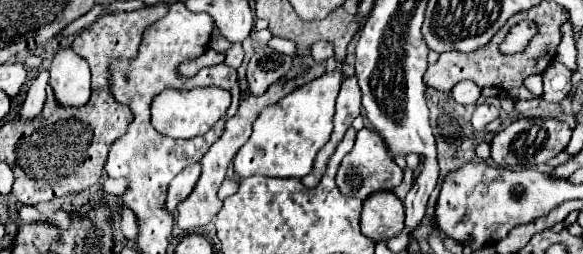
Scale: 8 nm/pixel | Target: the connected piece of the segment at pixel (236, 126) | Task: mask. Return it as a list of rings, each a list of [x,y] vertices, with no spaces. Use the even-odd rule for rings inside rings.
[[[317,63],[317,65],[313,65],[303,77],[295,77],[295,79],[291,79],[291,81],[287,81],[287,83],[283,83],[283,81],[281,81],[281,83],[275,83],[275,87],[269,87],[263,95],[259,95],[259,97],[247,95],[247,97],[241,101],[237,115],[231,117],[231,119],[225,123],[225,133],[219,137],[219,141],[217,141],[213,147],[209,147],[209,151],[207,151],[205,157],[201,159],[203,175],[201,175],[199,183],[195,185],[193,193],[191,193],[185,201],[181,201],[179,207],[177,207],[175,223],[179,225],[179,229],[183,229],[185,233],[189,233],[189,231],[193,231],[193,229],[197,229],[197,227],[205,227],[205,225],[219,213],[219,209],[223,207],[223,201],[217,197],[217,191],[219,191],[219,187],[221,187],[221,183],[223,183],[223,179],[225,179],[227,167],[229,167],[229,163],[233,161],[235,153],[237,153],[237,151],[243,147],[243,143],[249,139],[249,135],[251,135],[251,125],[253,125],[253,121],[259,117],[259,113],[261,113],[265,107],[269,107],[269,105],[277,103],[279,99],[283,99],[283,97],[285,97],[287,93],[291,93],[295,87],[303,85],[303,83],[309,83],[311,79],[317,79],[317,77],[323,75],[323,73],[325,73],[325,67]]]

